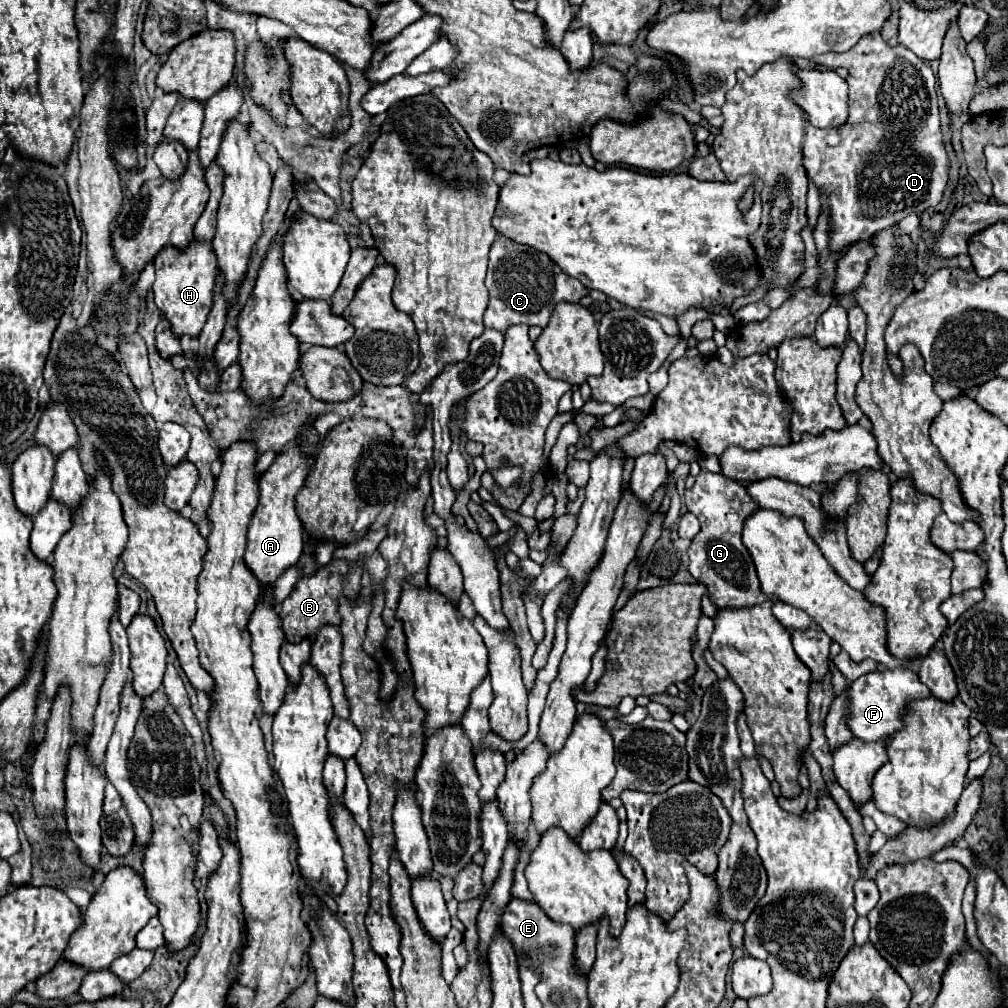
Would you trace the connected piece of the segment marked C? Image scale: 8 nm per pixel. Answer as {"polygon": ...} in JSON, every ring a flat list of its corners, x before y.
{"polygon":[[498,236,492,244,486,288,490,292,490,302,484,314,484,324,500,334,514,324,544,328,558,302,580,302,580,298,588,294,588,290,576,278,564,274,546,254,532,250,530,246,520,246,504,236]]}

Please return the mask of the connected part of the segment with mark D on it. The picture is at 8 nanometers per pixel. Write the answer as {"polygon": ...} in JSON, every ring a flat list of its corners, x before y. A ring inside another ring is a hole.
{"polygon":[[880,32,876,34,868,34,864,38,860,38,860,42,848,50,848,52,842,52,842,54,820,54,820,56,812,56,809,58,812,62,818,64,823,68,833,69,842,66,848,70,848,88,850,88,850,104,848,104,848,120,838,126,838,128,832,128,832,130,820,130,820,128,814,128,814,126,806,126,806,136,804,136,804,146,802,146,802,162,804,162,804,168,806,168,806,174,808,178,816,184,818,192,822,192,826,196,826,206,828,206,828,226,830,226,830,250,832,252,844,252,848,250,854,242,860,242,860,240,868,240,874,232,878,230,884,230,884,228,890,228,892,224,900,222,902,218,906,218,908,214,912,212,924,212,932,206,936,206,940,200,942,200,942,194,944,194,944,188,948,184,948,170,950,170,950,160,948,160,948,154,944,150,944,142,942,142,942,130,940,130,940,116,938,116,938,98,936,98,936,86,934,86,934,74,932,70,916,56,912,54,910,50,902,48,902,46,896,46,896,48,890,48,882,38,880,38]]}

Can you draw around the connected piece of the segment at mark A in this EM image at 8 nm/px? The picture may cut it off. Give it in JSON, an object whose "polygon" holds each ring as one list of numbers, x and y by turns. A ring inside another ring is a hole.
{"polygon":[[292,446,286,454,276,456,274,464,258,480,258,506,248,526,248,546,244,562,256,576,262,588,274,584,288,568,296,566,302,556,302,522,296,514,296,494,304,486,306,474,310,470,308,458,302,458,300,450]]}

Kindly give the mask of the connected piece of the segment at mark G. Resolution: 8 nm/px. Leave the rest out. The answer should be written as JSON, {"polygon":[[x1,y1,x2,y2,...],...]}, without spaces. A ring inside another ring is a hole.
{"polygon":[[702,470,694,486,684,492,684,504,700,520,700,532,696,534,696,538,688,548,688,558,690,558,688,570,696,578,696,582,708,588,716,608,728,608,728,606,740,608,740,606,760,604,764,600,776,602,776,598,766,598,764,594,760,594,760,582,756,576,752,556,742,542,742,528,746,518,760,508,748,494,746,486,742,486,740,482,732,482,722,474]]}

